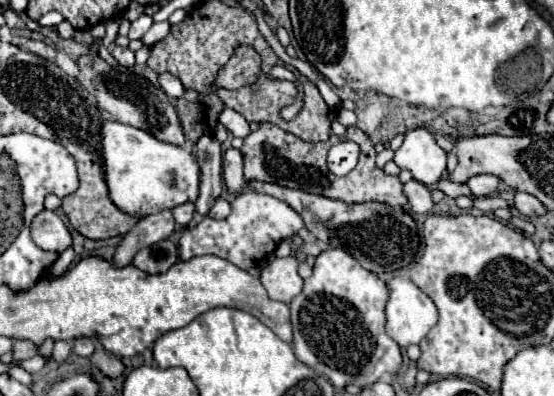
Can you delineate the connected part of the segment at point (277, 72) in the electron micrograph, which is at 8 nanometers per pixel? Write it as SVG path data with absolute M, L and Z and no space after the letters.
M283 65L273 67L269 75L271 75L271 77L275 77L275 79L287 79L287 81L293 81L293 83L299 87L299 79L297 79L297 77L287 69L287 67L283 67Z

